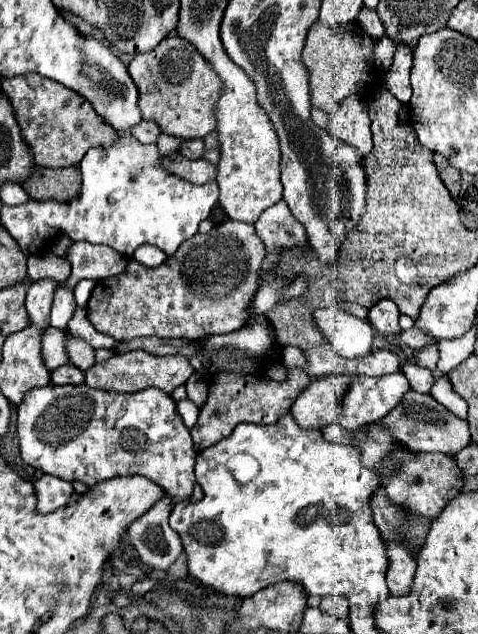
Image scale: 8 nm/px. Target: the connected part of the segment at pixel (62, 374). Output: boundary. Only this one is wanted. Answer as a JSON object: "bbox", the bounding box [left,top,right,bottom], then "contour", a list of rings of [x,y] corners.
{"bbox":[51,364,85,384],"contour":[[[65,364],[65,366],[51,372],[51,382],[53,384],[83,384],[85,372],[73,364]]]}

